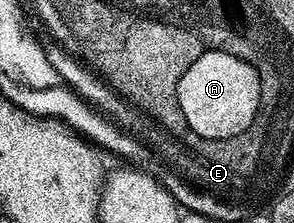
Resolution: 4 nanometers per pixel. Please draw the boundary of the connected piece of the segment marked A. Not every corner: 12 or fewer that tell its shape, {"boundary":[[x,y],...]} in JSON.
{"boundary":[[224,55],[181,84],[180,116],[201,134],[237,133],[253,118],[258,77]]}

